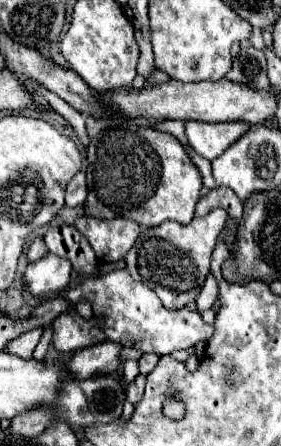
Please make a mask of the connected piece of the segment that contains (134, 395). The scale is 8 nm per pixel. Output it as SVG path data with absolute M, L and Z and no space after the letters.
M138 376L132 384L128 384L128 388L126 388L126 398L136 406L140 400L142 400L142 396L144 396L144 376Z

